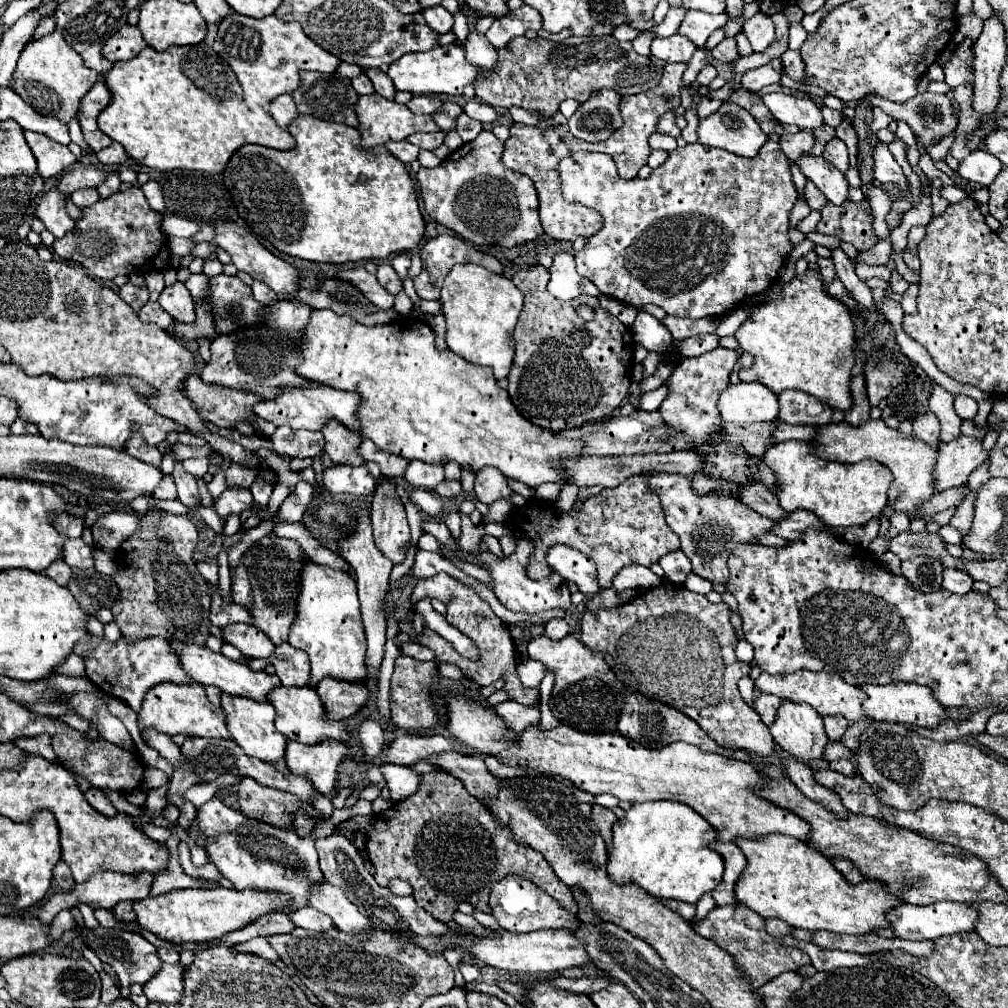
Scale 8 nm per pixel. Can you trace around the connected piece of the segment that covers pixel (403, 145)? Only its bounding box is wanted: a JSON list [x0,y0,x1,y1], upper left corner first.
[386,141,418,165]

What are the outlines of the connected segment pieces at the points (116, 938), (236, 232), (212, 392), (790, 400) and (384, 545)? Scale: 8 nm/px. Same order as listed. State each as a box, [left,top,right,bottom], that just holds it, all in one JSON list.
[[86,927,162,997],[214,223,300,299],[184,375,262,429],[778,391,834,425],[370,481,410,565]]

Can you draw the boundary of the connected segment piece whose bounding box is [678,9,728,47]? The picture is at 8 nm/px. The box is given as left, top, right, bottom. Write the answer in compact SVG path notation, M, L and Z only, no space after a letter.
M690 9L678 29L680 35L686 35L696 47L704 47L706 39L712 35L712 31L716 31L718 27L722 27L728 21L726 13L720 15L710 15L698 9Z

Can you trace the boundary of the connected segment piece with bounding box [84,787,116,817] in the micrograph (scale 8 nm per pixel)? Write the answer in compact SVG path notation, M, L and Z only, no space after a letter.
M90 787L90 789L84 793L84 797L86 797L86 801L88 801L96 811L100 811L102 815L108 815L108 817L110 817L110 815L116 813L112 801L106 797L106 793L104 793L102 789Z

